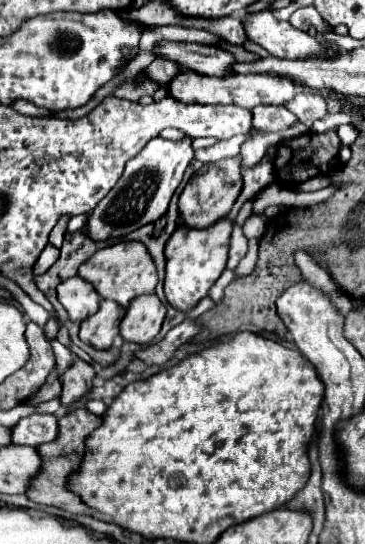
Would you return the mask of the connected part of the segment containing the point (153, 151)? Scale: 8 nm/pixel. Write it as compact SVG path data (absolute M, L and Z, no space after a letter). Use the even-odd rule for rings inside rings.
M188 135L178 141L152 139L150 143L146 143L146 147L134 159L130 159L130 163L126 163L124 175L116 183L116 187L110 189L110 193L88 215L84 233L94 241L106 241L110 237L124 237L130 231L160 219L166 213L168 203L192 159L194 149Z

